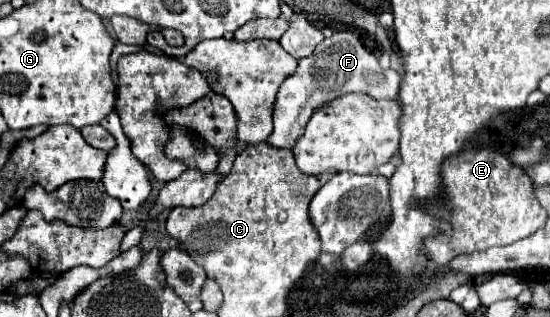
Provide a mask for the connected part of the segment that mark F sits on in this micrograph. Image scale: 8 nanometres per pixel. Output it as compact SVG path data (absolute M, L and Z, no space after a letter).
M336 32L332 38L324 38L312 56L302 58L292 76L288 76L276 96L274 106L274 132L266 142L274 148L292 148L304 134L310 116L330 104L342 94L368 94L372 98L398 100L400 74L392 68L382 68L378 58L362 46L360 38L352 32Z

